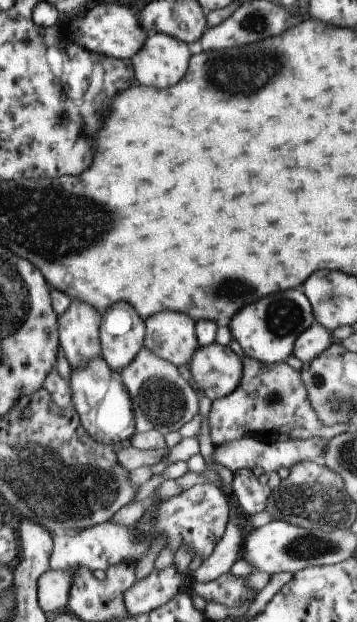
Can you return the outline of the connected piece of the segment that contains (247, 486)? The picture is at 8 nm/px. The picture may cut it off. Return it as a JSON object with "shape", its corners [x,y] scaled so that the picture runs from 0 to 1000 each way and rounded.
{"shape":[[[672,754],[655,762],[655,772],[639,786],[661,802],[667,818],[695,831],[748,818],[762,785],[709,764],[700,754]]]}

